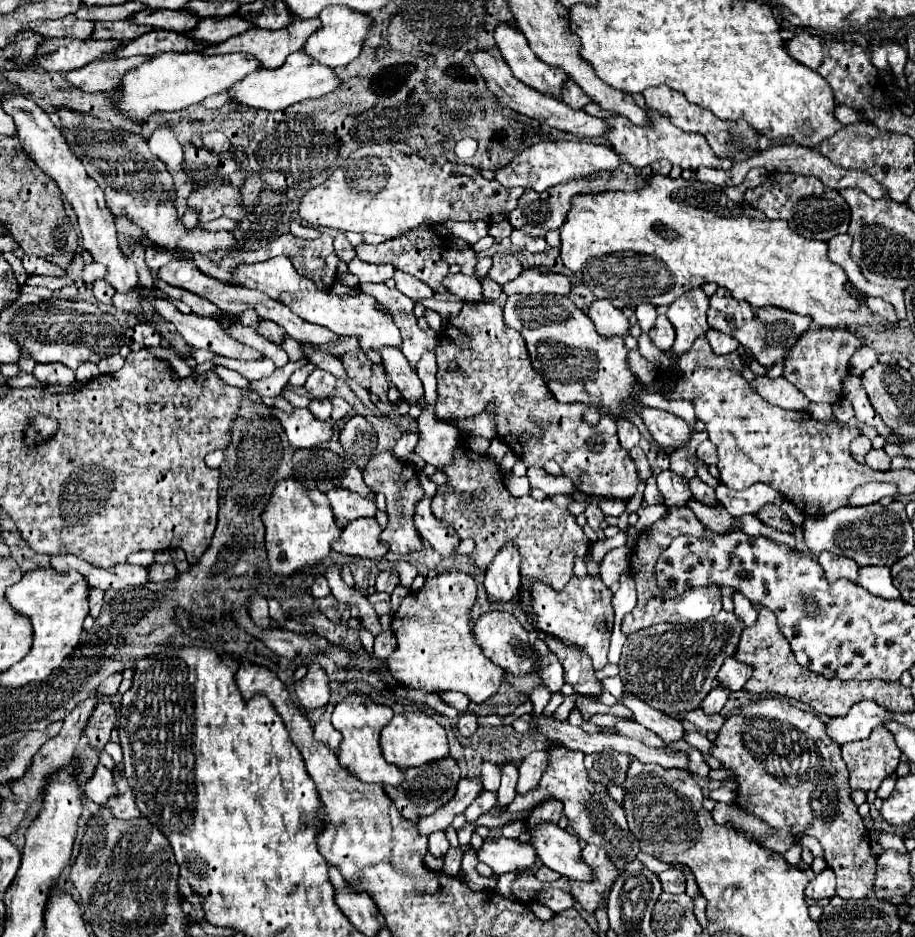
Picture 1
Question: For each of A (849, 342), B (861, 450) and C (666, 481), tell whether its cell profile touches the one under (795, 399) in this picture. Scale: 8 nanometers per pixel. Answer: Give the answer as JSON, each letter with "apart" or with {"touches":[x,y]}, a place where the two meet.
{"A":{"touches":[796,388]},"B":"apart","C":"apart"}

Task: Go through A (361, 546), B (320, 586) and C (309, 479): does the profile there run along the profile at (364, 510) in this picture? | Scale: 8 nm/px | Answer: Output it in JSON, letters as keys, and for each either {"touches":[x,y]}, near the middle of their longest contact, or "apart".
{"A":{"touches":[358,518]},"B":"apart","C":{"touches":[350,490]}}

